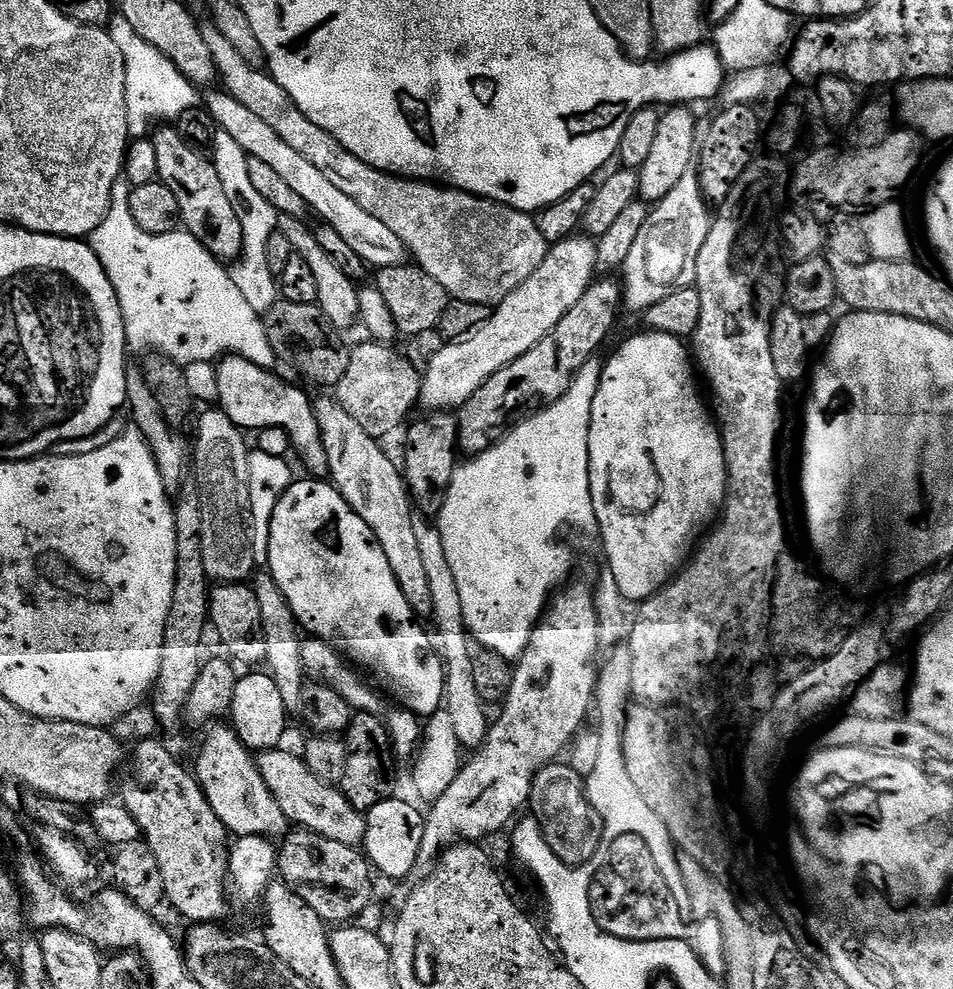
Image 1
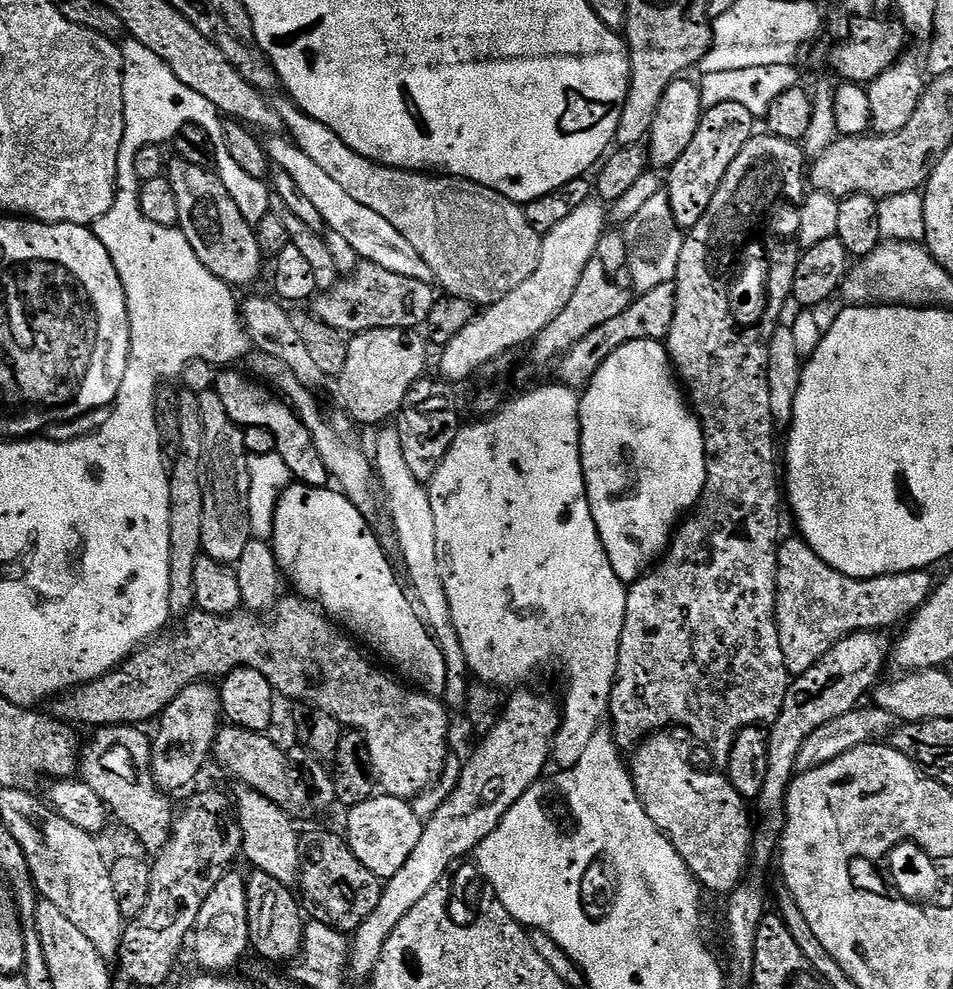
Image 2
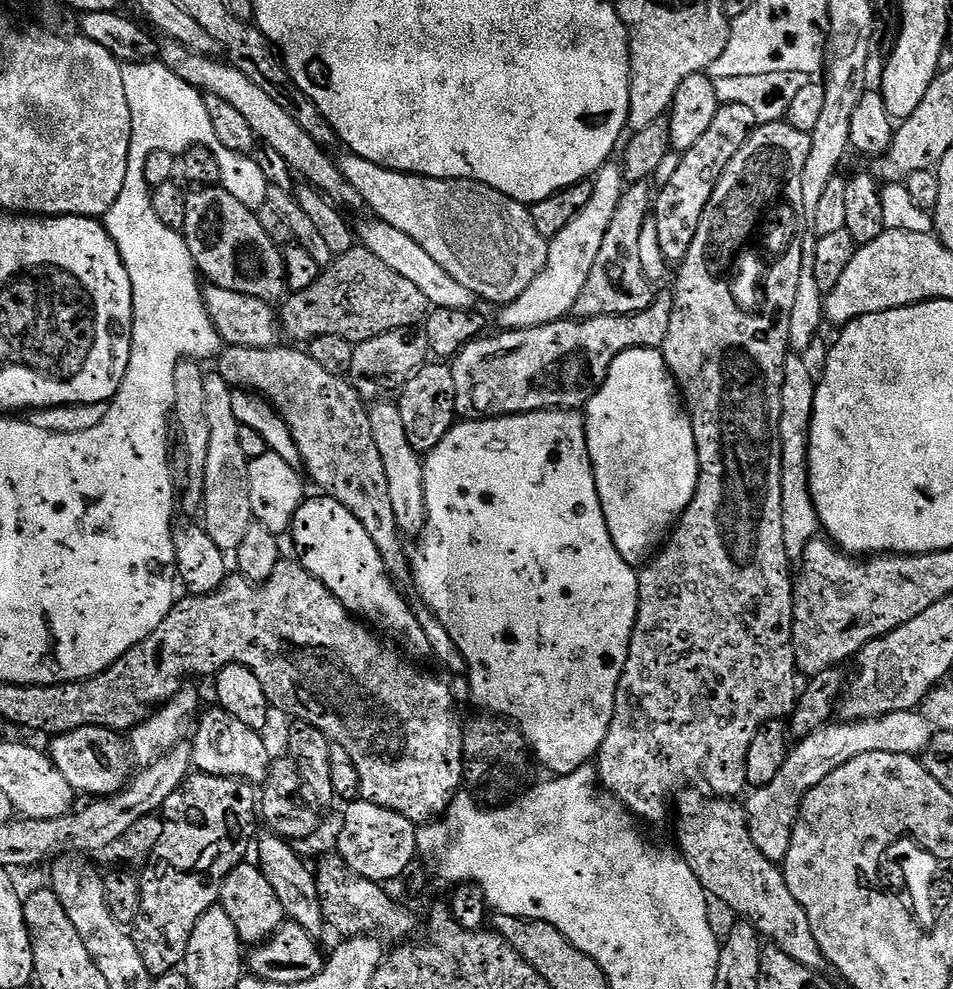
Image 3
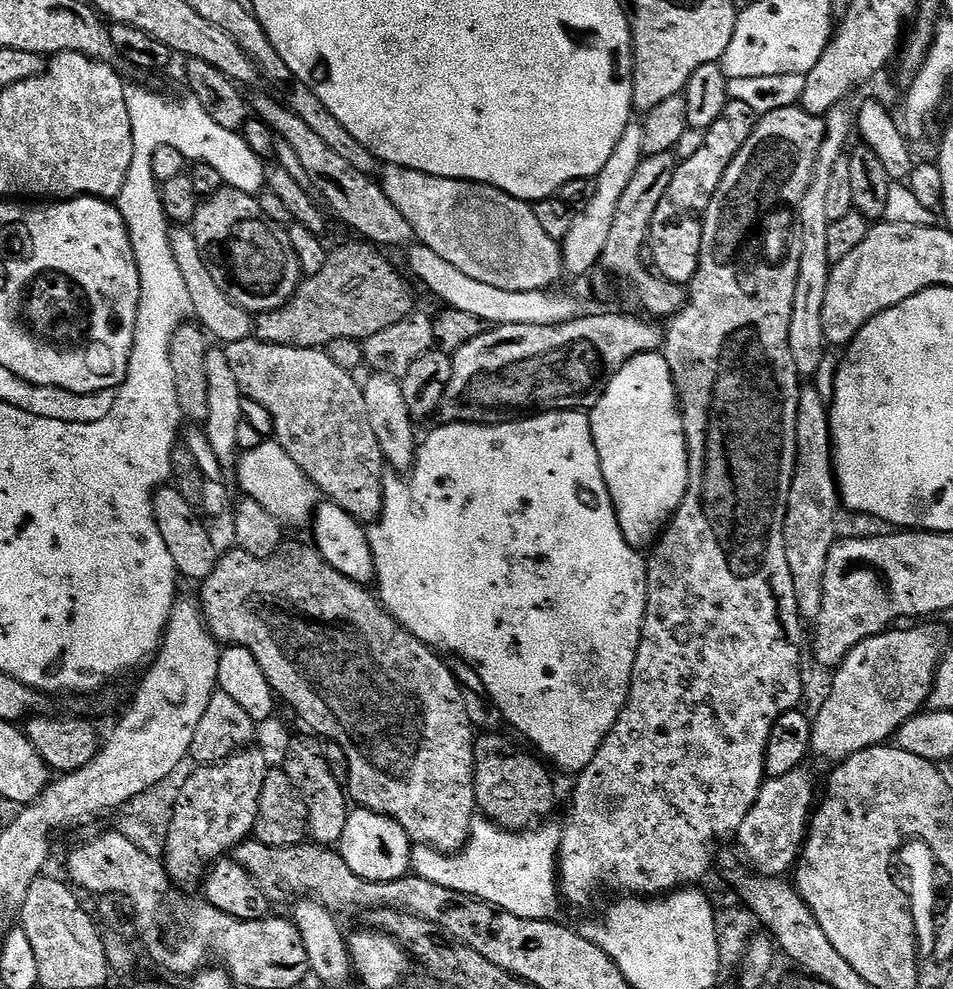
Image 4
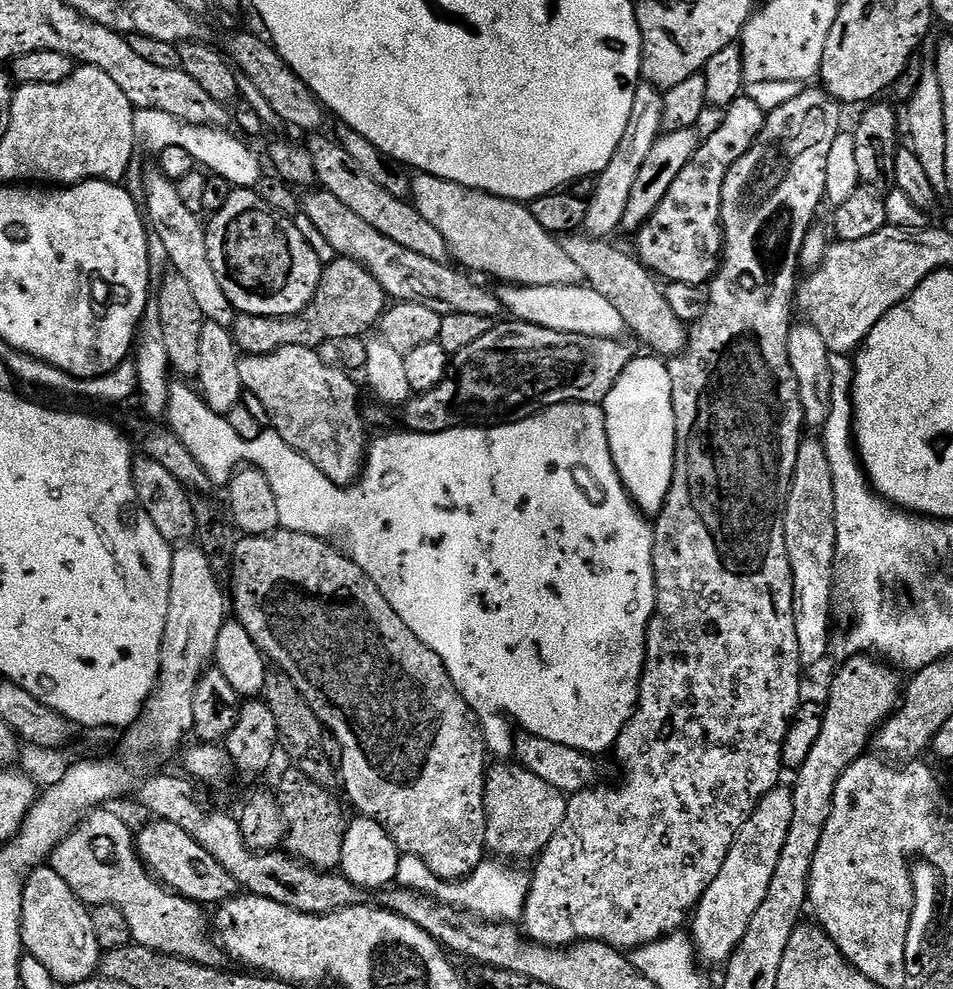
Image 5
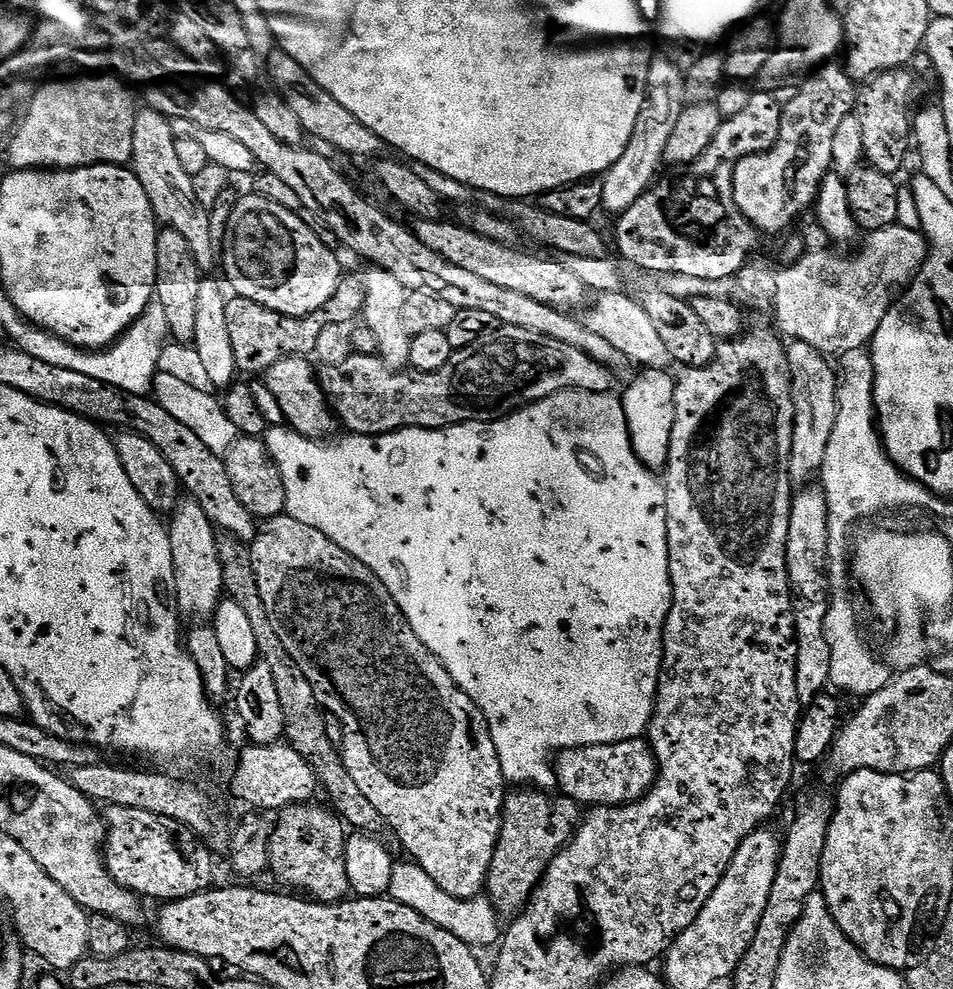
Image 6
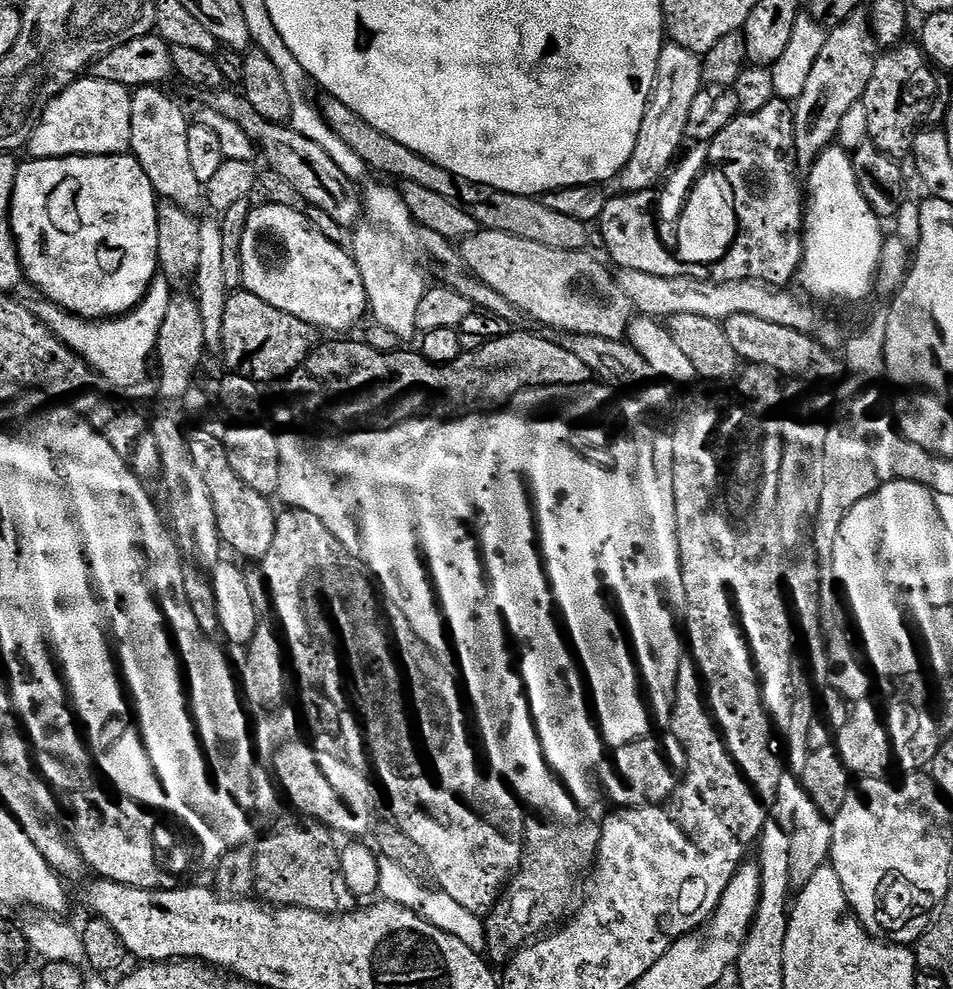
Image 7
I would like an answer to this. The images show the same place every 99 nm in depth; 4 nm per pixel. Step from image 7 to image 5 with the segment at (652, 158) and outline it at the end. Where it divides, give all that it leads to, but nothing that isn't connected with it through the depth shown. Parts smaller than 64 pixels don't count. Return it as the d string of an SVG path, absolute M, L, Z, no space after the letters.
M642 82L636 87L634 110L632 111L630 122L626 126L626 134L622 138L622 142L618 142L618 150L614 150L614 158L610 158L606 170L598 173L596 190L592 193L592 199L588 202L588 213L584 223L587 235L593 238L608 238L611 237L612 231L617 231L620 228L622 214L626 214L626 206L630 202L630 194L642 174L642 166L646 166L646 158L650 158L650 149L654 147L656 139L662 135L664 126L664 95L665 93L651 82Z

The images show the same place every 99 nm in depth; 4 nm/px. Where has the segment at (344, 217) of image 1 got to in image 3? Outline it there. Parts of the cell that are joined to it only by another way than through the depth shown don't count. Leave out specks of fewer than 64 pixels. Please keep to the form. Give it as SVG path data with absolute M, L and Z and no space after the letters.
M372 218L372 221L364 223L360 228L358 226L356 232L361 245L381 258L390 269L410 279L410 282L425 294L429 305L446 309L468 309L477 305L478 297L475 292L456 282L446 270L442 269L442 266L438 265L438 262L434 261L434 258L431 258L430 254L427 254L426 250L423 250L422 246L418 245L418 242L414 241L414 238L402 230L390 226L384 220Z

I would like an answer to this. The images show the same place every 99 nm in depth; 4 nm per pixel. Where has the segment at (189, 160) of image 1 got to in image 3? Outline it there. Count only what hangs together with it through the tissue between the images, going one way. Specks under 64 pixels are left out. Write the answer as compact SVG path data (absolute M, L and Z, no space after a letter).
M200 186L188 192L186 226L182 229L182 235L201 277L208 284L273 302L285 295L287 276L281 245L272 241L266 230L262 230L259 215L253 209L242 206L242 202L238 202L238 198L234 198L234 194L227 192L223 186Z

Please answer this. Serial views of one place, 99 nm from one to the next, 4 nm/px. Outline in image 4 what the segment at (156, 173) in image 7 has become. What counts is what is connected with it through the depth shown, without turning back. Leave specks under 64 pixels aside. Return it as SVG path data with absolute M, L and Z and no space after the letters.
M173 227L168 237L170 238L170 250L174 250L174 262L178 262L178 270L182 273L183 280L186 281L186 291L190 293L192 316L198 321L200 327L213 341L224 346L249 339L254 332L253 313L238 306L226 295L222 286L214 282L210 270L204 265L204 259L198 250L198 242L194 238L191 227Z

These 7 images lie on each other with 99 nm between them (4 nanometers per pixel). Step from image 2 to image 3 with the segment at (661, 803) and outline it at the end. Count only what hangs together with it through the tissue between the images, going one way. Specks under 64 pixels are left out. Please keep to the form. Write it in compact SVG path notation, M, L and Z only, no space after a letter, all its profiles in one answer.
M681 791L674 800L676 836L680 839L678 852L690 870L694 870L705 892L713 901L721 900L726 907L733 908L740 915L737 917L753 924L765 941L782 949L794 962L824 972L824 953L814 938L814 930L810 930L810 918L798 906L798 898L790 894L783 867L754 846L745 805L732 798L713 798L703 791L692 791Z

